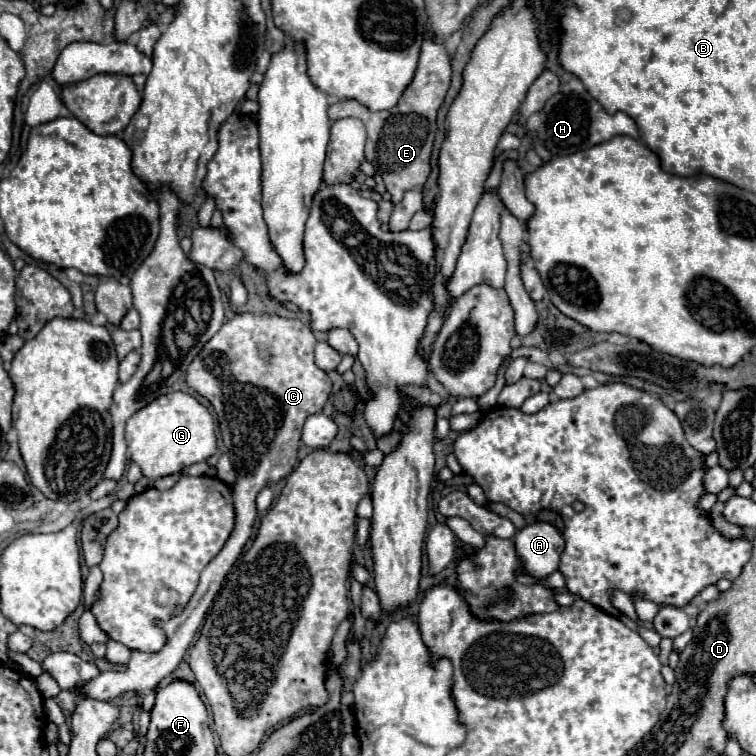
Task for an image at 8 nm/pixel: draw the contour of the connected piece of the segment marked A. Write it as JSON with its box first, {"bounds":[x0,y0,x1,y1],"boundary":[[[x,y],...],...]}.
{"bounds":[514,520,564,578],"boundary":[[[538,520],[520,528],[514,536],[514,544],[524,568],[536,578],[550,576],[558,568],[564,552],[564,538],[558,528]]]}

